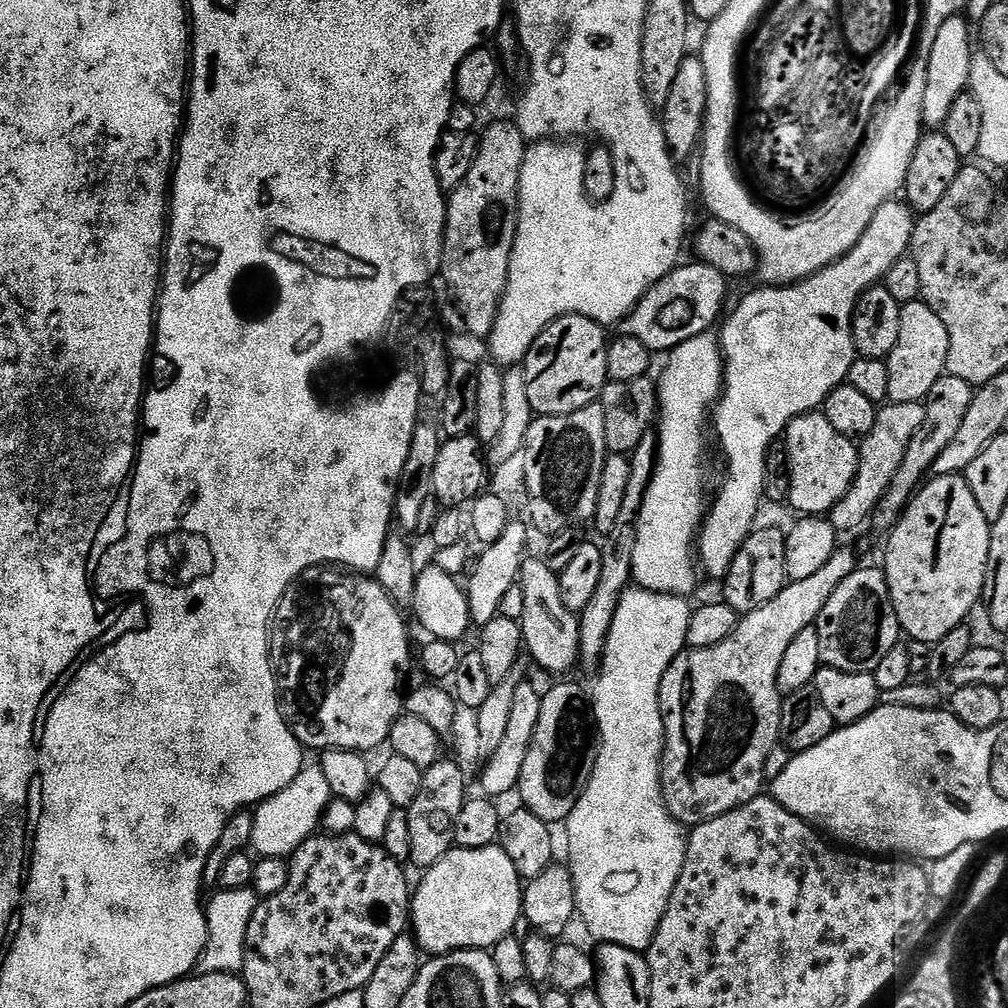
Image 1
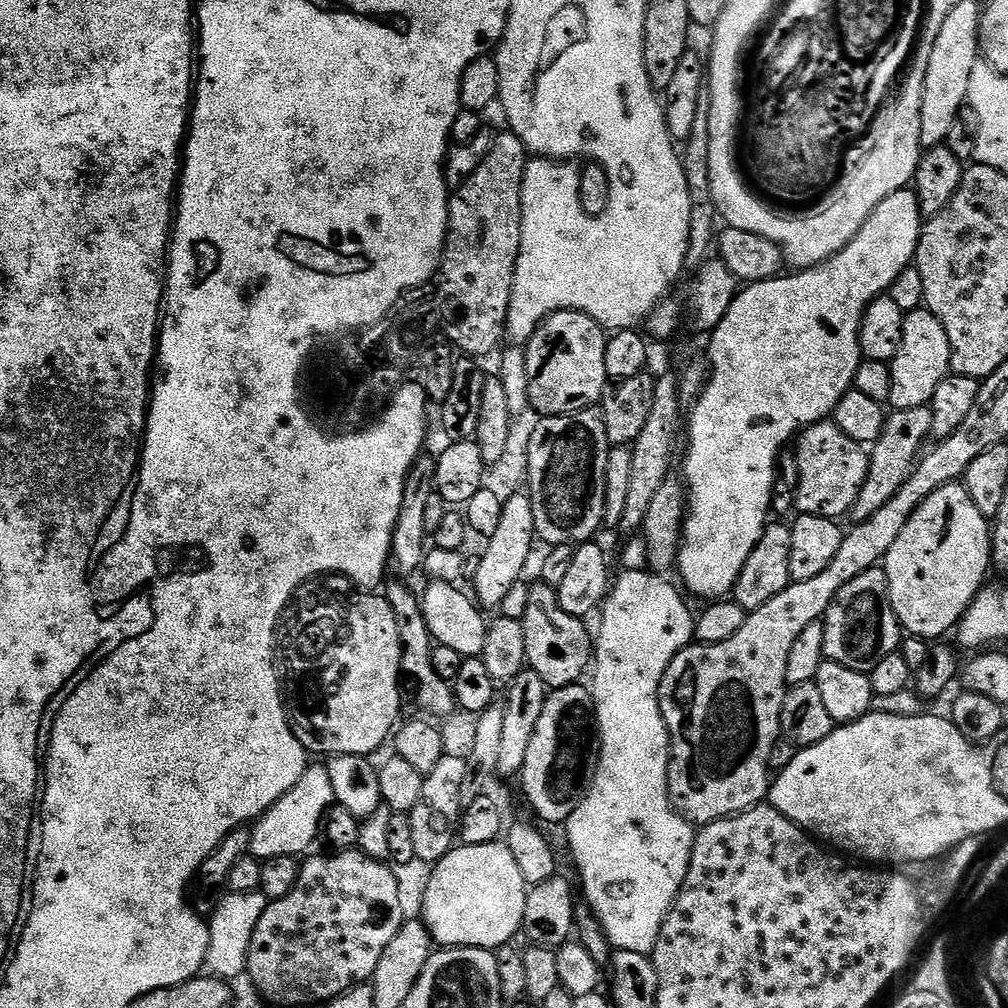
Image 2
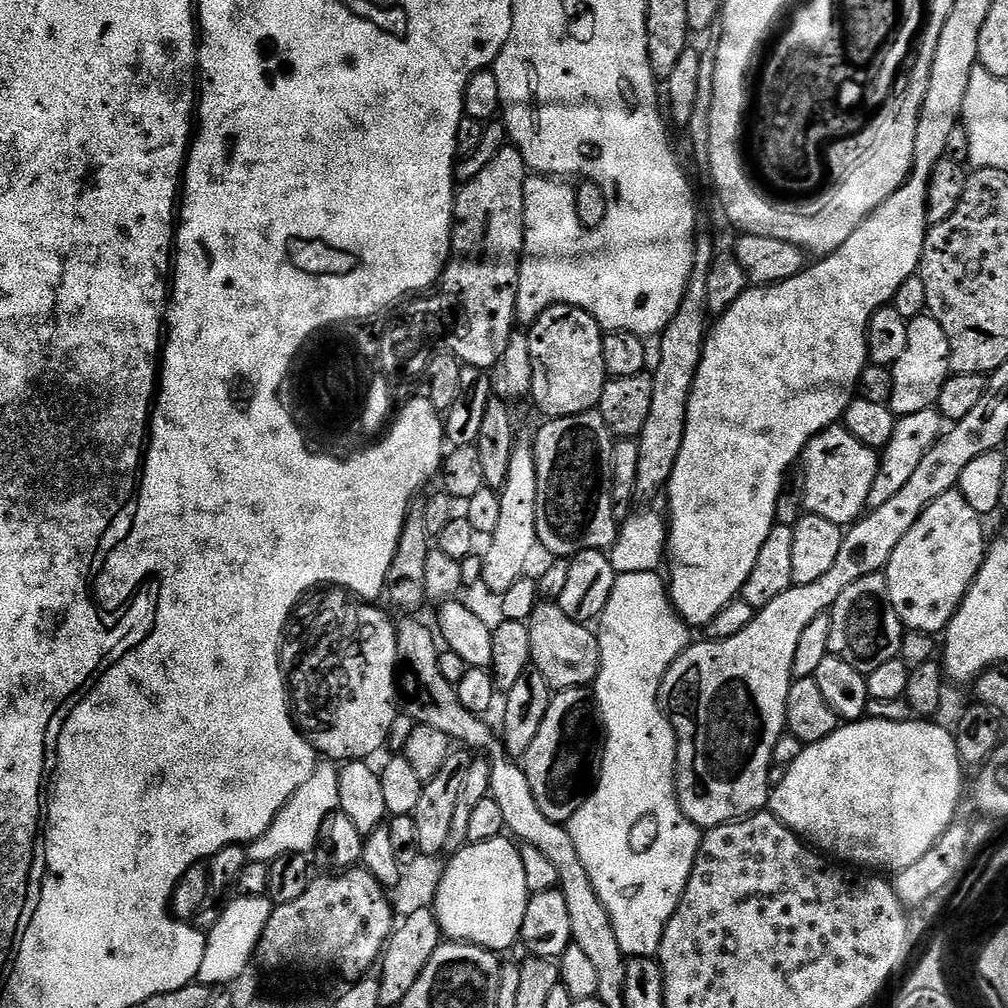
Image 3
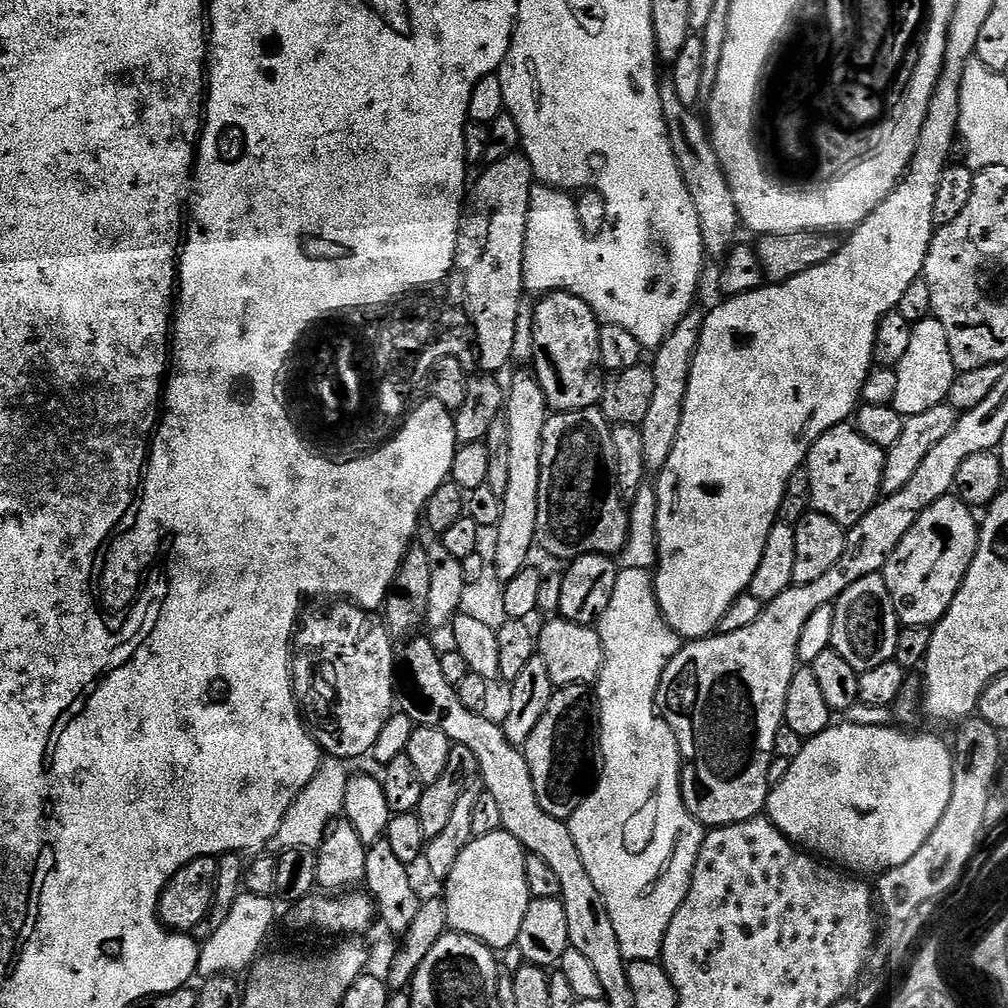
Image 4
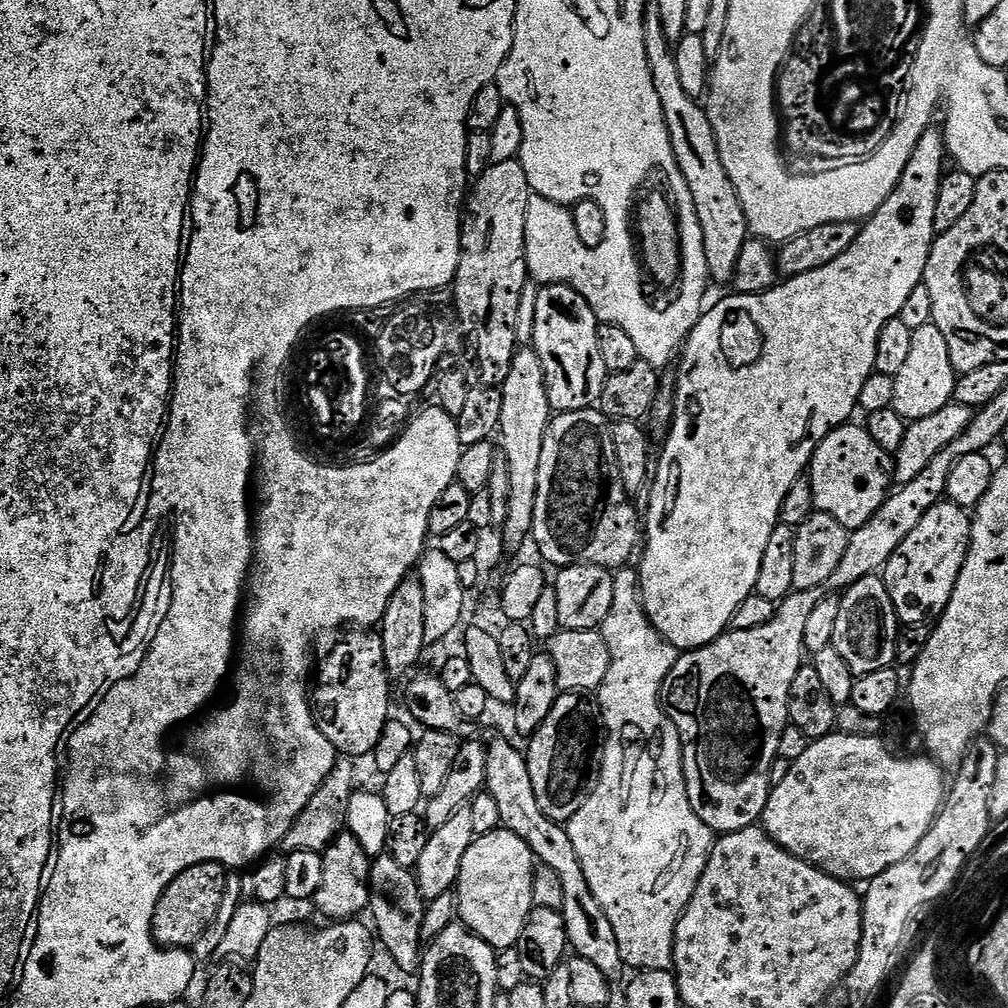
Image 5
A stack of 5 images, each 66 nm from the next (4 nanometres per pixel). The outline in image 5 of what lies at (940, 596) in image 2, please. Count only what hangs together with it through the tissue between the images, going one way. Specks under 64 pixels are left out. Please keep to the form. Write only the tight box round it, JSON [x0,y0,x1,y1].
[882,502,972,625]

